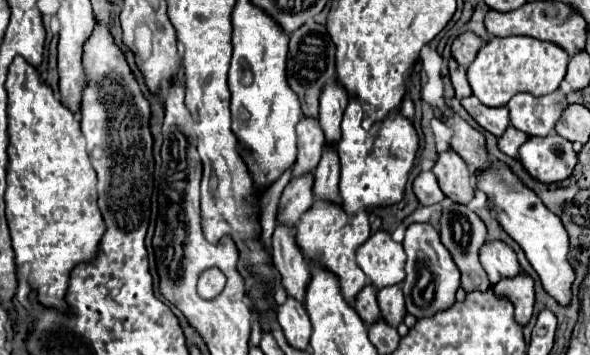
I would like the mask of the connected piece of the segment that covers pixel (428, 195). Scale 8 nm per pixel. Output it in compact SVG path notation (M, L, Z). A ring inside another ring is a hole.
M421 172L413 182L413 192L415 192L419 204L423 204L423 206L439 204L445 198L433 172Z

